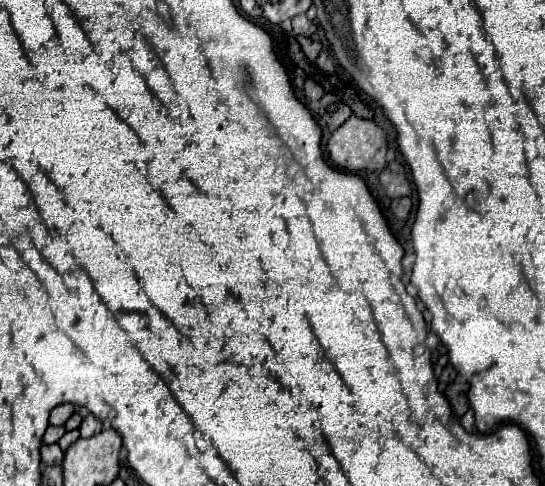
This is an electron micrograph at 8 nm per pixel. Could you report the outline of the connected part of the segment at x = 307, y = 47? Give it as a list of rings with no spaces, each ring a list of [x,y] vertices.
[[[308,37],[298,39],[298,43],[300,43],[302,53],[306,55],[306,59],[308,59],[310,63],[314,63],[314,61],[316,61],[316,57],[318,57],[318,53],[320,53],[320,43],[318,43],[318,41],[310,41]]]

